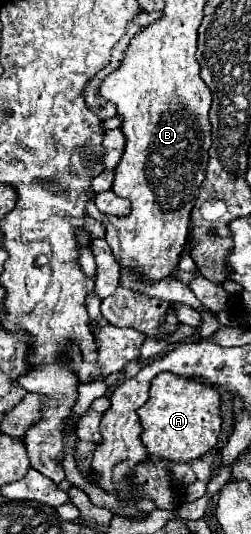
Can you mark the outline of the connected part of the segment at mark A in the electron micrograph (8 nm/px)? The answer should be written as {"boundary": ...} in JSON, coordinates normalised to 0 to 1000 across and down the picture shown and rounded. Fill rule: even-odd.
{"boundary":[[[637,699],[606,710],[598,743],[550,766],[566,792],[566,830],[598,852],[717,867],[773,863],[829,848],[876,815],[876,740],[869,732],[789,710],[741,710],[693,699]]]}

